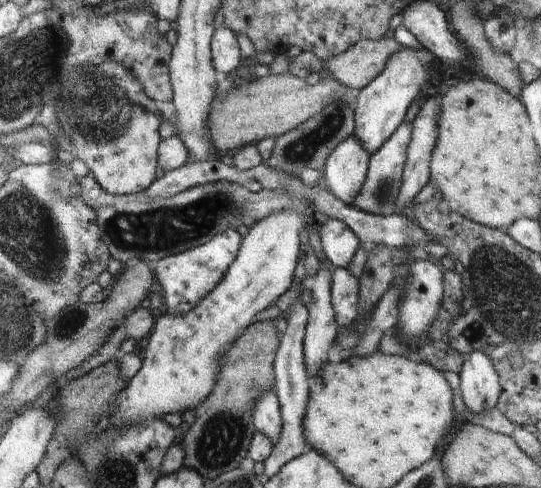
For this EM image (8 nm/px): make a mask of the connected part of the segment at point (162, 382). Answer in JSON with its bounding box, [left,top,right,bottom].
[121,211,310,421]

